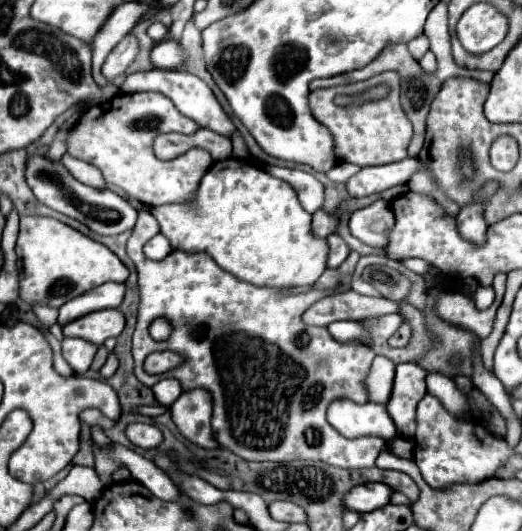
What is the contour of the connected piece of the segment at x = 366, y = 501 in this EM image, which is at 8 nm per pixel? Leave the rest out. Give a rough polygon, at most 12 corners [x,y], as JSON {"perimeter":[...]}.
{"perimeter":[[383,483],[357,485],[345,495],[345,509],[375,511],[389,503]]}

